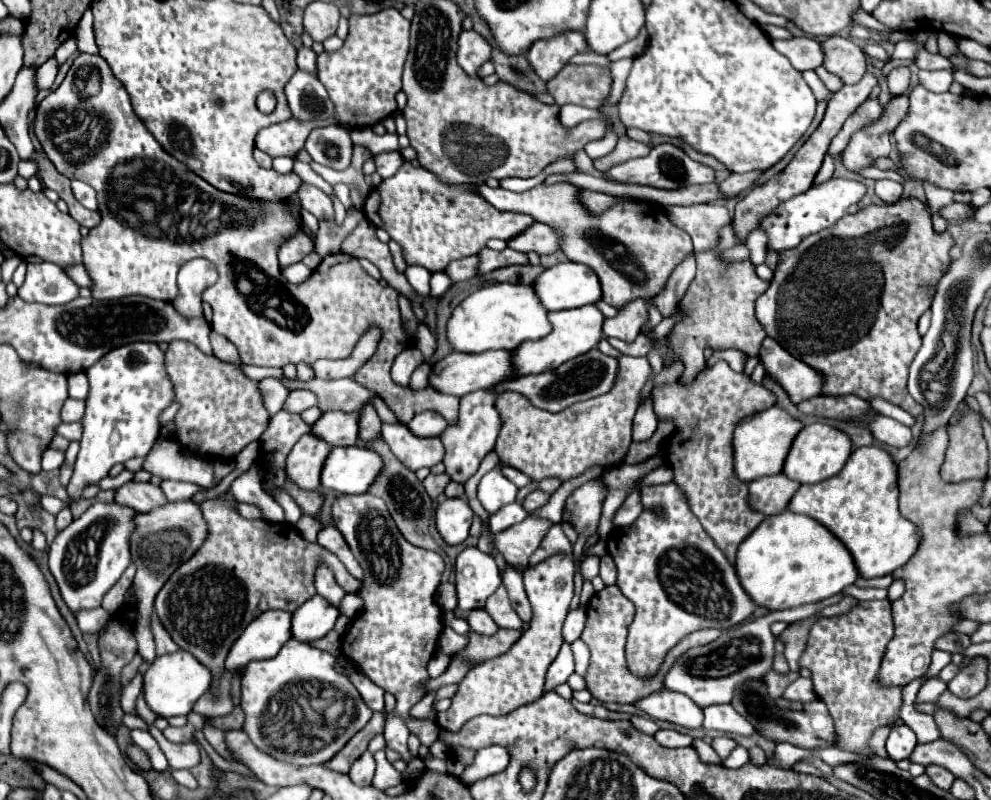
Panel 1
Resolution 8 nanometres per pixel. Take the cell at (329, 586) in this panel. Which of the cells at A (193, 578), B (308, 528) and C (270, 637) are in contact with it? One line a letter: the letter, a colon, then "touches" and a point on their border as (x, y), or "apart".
A: touches (330, 573)
B: apart
C: apart

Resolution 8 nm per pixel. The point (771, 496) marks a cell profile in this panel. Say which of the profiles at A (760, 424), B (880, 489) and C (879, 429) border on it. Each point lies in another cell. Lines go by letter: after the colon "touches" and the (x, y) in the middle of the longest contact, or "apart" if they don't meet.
A: touches (765, 476)
B: touches (792, 496)
C: apart

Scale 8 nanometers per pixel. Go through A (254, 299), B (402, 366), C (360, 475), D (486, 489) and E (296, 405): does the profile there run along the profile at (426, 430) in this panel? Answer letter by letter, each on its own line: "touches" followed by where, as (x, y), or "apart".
A: touches (431, 410)
B: apart
C: apart
D: apart
E: apart

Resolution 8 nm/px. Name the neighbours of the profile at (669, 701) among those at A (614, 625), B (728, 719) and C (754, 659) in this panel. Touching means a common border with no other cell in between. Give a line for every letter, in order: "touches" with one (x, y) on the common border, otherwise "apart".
A: touches (646, 694)
B: touches (703, 717)
C: touches (684, 694)

